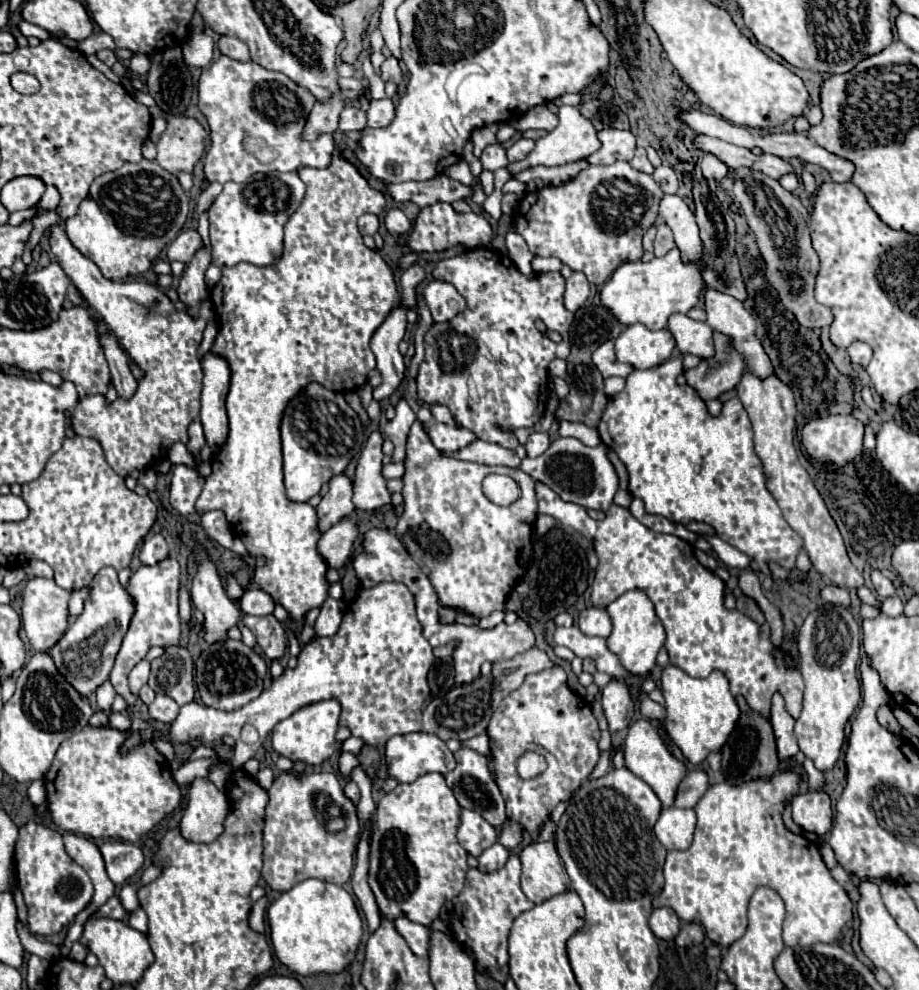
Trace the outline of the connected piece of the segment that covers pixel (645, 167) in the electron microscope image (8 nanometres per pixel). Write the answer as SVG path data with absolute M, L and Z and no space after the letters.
M642 147L636 149L636 155L634 155L634 159L630 161L630 165L632 165L634 169L642 171L642 173L648 173L648 175L652 175L652 171L654 171L652 163L650 163L648 157L646 157L646 149L642 149Z

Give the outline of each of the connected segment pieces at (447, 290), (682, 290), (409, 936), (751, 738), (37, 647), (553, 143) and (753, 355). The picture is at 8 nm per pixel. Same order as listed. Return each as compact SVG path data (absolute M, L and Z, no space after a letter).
M430 281L424 289L424 301L432 313L434 323L446 323L466 307L464 297L444 281Z
M674 247L670 249L670 253L660 259L652 259L650 263L634 261L620 265L604 283L600 299L602 305L608 307L624 327L642 323L648 329L656 331L668 325L668 317L672 313L688 313L698 303L702 289L704 281L700 267L696 263L684 263L678 247Z
M406 917L396 919L394 927L406 939L406 943L412 949L414 955L418 955L418 957L426 957L428 955L428 943L430 943L430 937L428 937L430 931L428 931L428 927L412 923Z
M736 697L736 703L740 707L740 719L736 723L738 729L734 729L722 747L722 775L726 783L730 785L742 785L746 781L754 779L766 779L778 771L778 757L776 757L776 743L774 743L774 731L768 719L764 719L758 713L752 713L744 697Z
M34 577L26 583L24 597L22 597L22 627L34 651L48 651L64 635L68 627L68 599L70 599L70 591L60 589L54 583L54 579Z
M562 105L560 111L558 111L558 119L560 119L560 125L550 131L548 135L540 137L536 141L536 147L534 151L524 159L524 161L518 161L518 163L510 163L508 169L512 173L518 173L522 169L528 169L528 167L536 167L536 165L546 165L546 167L554 167L554 165L566 165L566 163L572 163L572 161L580 161L580 159L586 159L590 157L594 151L600 149L600 141L596 137L596 129L594 125L582 117L582 113L578 111L578 107Z
M706 287L704 303L706 303L706 313L708 313L708 321L706 321L706 323L708 323L714 331L718 331L718 333L722 333L722 335L726 335L726 337L732 339L734 349L744 357L744 369L746 369L748 373L760 377L760 379L766 379L766 377L774 375L774 367L772 367L772 363L770 363L770 357L764 353L762 343L760 343L758 337L756 337L756 321L754 321L752 315L744 309L744 305L742 305L740 301L736 301L734 297L728 297L728 295L724 295L724 293L720 293L720 291L714 291L714 289L710 289L710 287Z

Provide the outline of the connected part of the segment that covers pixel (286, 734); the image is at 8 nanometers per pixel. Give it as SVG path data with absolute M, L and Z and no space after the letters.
M320 701L306 705L292 713L288 719L280 721L272 729L272 747L278 755L288 757L290 761L300 761L306 765L320 765L330 755L336 751L336 729L338 729L338 715L340 715L340 705L338 701Z

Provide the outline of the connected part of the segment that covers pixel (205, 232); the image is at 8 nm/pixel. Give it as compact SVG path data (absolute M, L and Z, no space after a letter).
M208 211L202 213L199 216L198 219L198 228L197 231L202 237L202 241L205 244L205 246L208 248L209 251L212 250L211 243L210 243L210 238L209 238L209 215Z

